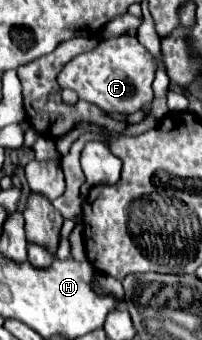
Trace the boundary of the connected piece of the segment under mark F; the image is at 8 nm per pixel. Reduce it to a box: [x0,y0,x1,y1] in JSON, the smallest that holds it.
[58,34,154,114]

